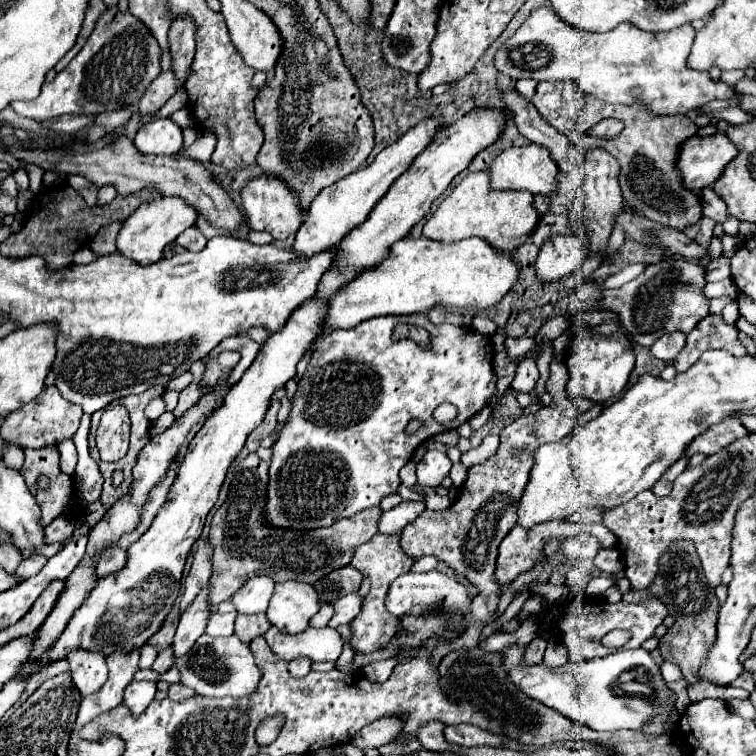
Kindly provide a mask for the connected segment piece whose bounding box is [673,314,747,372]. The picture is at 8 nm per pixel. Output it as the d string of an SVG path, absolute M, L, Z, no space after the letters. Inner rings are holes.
M713 314L703 318L703 322L699 322L699 326L695 326L695 330L687 334L685 346L673 360L675 370L687 372L689 366L693 366L705 350L727 350L737 358L747 356L745 346L737 340L735 326L725 324L721 316Z

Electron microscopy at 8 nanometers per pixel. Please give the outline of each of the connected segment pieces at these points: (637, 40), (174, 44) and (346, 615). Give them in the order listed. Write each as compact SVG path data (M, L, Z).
M541 6L531 12L531 16L521 24L521 28L511 36L503 48L497 50L495 54L495 68L513 78L533 78L533 80L575 80L579 86L603 100L603 102L621 102L621 104L631 104L635 98L641 98L647 108L655 114L689 114L691 110L711 102L711 100L729 100L733 98L733 90L723 84L723 82L713 82L707 72L697 72L685 66L685 60L689 56L691 44L693 44L695 30L693 26L679 26L671 32L645 32L639 30L637 26L623 22L615 30L605 32L605 34L593 34L593 32L583 32L577 30L563 20L557 18L557 14Z
M175 18L169 28L169 50L173 60L173 74L183 86L183 82L191 74L191 62L195 54L195 24L191 18Z
M357 592L347 594L347 596L339 598L333 604L333 608L335 608L335 614L333 614L333 618L329 620L327 626L329 628L337 628L341 624L349 624L359 614L359 610L361 610L361 598L359 598Z

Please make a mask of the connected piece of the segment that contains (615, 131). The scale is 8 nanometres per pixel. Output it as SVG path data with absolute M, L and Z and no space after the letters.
M604 119L599 122L596 126L589 130L591 136L597 136L599 140L611 140L611 138L617 138L623 130L623 122L614 119Z

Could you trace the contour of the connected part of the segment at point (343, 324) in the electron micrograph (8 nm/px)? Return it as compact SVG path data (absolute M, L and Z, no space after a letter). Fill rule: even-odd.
M403 238L389 248L389 256L381 264L363 270L327 300L323 328L347 330L375 316L425 314L439 304L485 310L497 304L517 278L519 266L511 260L511 254L497 252L481 238L461 242Z

